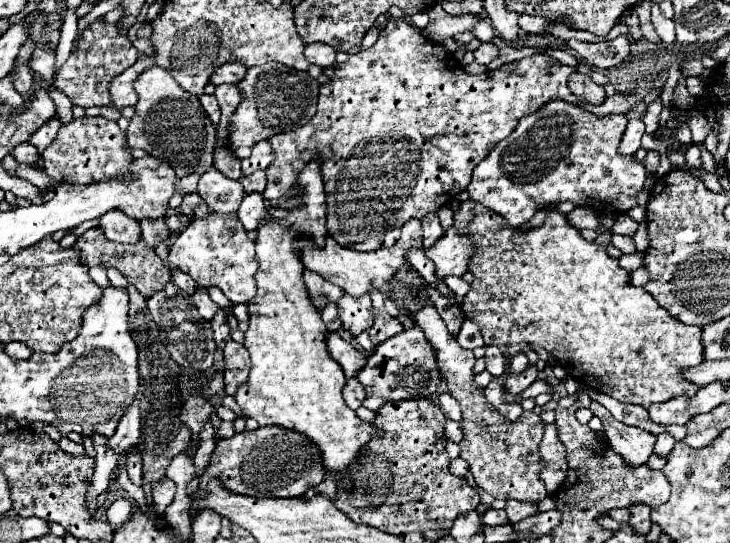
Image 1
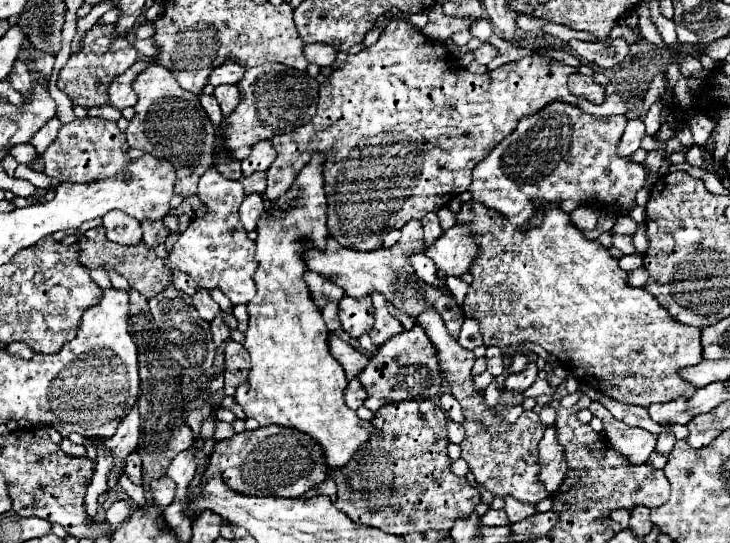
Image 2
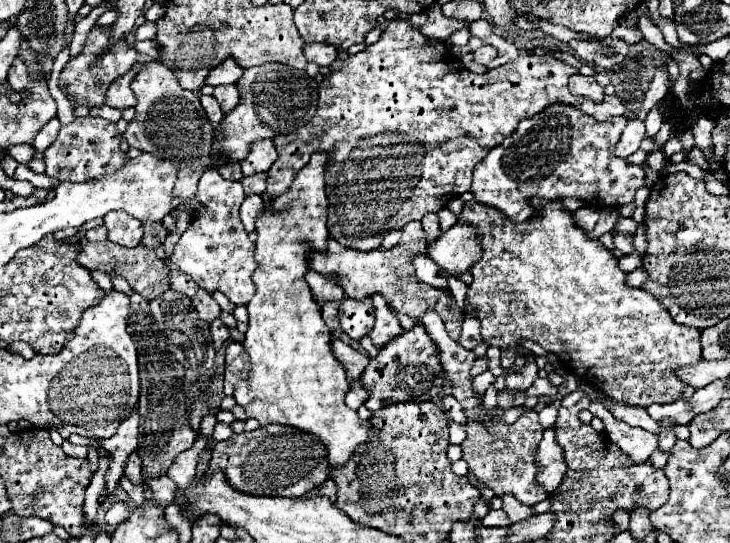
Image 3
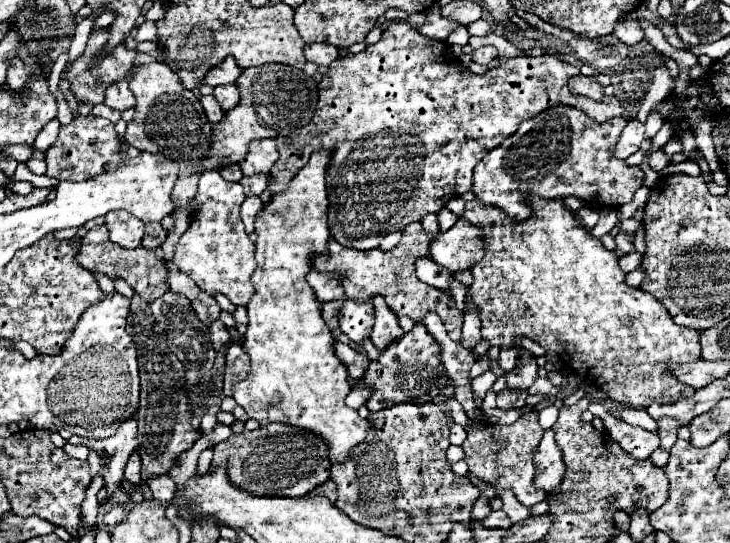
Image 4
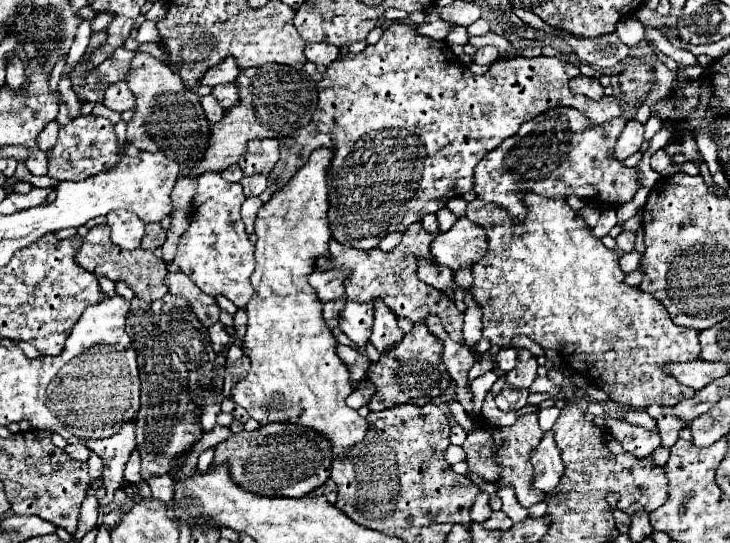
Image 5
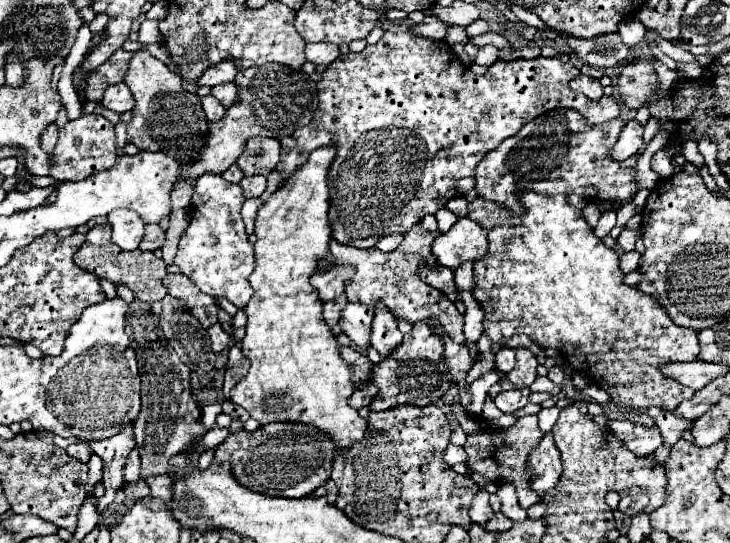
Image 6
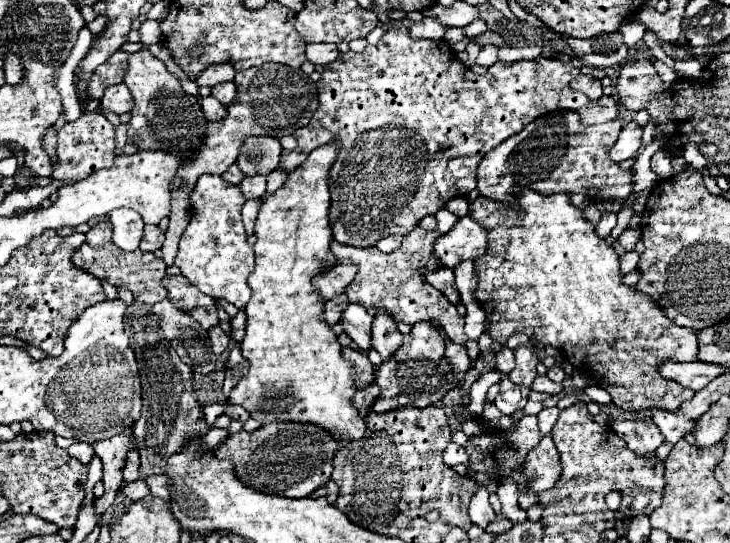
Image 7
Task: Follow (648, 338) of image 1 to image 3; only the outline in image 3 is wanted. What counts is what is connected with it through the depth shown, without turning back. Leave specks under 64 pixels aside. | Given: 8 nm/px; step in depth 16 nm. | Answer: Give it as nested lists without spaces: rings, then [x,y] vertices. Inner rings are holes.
[[[536,200],[534,202],[536,206],[536,212],[542,214],[542,220],[540,222],[526,222],[526,224],[510,224],[508,218],[490,208],[490,206],[484,206],[480,202],[466,202],[462,212],[458,214],[458,222],[466,222],[470,224],[476,232],[478,232],[478,240],[480,240],[480,246],[482,246],[482,258],[472,264],[470,272],[474,276],[474,282],[470,284],[468,288],[468,294],[466,294],[466,306],[464,306],[464,312],[466,314],[474,314],[478,316],[480,320],[480,330],[482,330],[482,338],[488,346],[498,346],[500,350],[504,352],[520,352],[522,348],[522,340],[532,340],[536,344],[540,344],[546,352],[552,352],[560,358],[564,370],[572,372],[582,384],[588,384],[590,388],[598,390],[598,392],[604,392],[608,398],[616,400],[616,402],[622,402],[622,404],[630,404],[630,406],[642,406],[642,408],[648,408],[650,404],[654,402],[660,402],[660,404],[666,404],[666,402],[674,402],[678,398],[686,398],[690,396],[690,388],[688,384],[684,384],[678,376],[676,376],[676,368],[684,366],[684,364],[696,364],[702,360],[702,346],[700,346],[700,330],[696,328],[690,328],[690,326],[684,326],[684,324],[676,324],[672,320],[672,316],[668,314],[668,310],[656,300],[652,298],[646,290],[642,288],[632,288],[626,284],[626,274],[624,270],[620,270],[618,266],[618,258],[614,258],[598,240],[588,240],[584,230],[578,228],[570,216],[570,212],[564,212],[562,210],[562,204],[560,202],[540,202]]]

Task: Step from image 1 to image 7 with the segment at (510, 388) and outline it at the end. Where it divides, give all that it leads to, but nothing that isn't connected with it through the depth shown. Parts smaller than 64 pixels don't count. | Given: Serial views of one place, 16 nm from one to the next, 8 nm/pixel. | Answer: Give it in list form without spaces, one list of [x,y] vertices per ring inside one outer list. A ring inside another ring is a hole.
[[[518,346],[518,348],[520,348],[520,364],[508,374],[508,378],[510,378],[510,382],[514,382],[518,386],[530,386],[532,380],[536,378],[538,358],[530,348],[526,348],[526,346]]]

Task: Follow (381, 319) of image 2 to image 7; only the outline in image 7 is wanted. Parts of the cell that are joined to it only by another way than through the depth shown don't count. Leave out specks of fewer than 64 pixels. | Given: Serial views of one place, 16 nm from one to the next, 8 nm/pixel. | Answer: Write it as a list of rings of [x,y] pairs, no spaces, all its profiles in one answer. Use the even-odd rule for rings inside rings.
[[[384,308],[376,310],[376,318],[372,324],[372,346],[378,350],[382,360],[388,360],[392,352],[402,344],[402,332],[396,326],[396,320],[384,312]]]

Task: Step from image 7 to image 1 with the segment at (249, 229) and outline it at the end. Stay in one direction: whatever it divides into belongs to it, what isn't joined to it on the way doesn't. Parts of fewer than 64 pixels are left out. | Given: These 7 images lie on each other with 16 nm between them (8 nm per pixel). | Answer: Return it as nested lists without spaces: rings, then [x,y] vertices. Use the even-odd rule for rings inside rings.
[[[252,192],[252,194],[244,196],[244,200],[238,208],[238,220],[244,224],[246,230],[256,230],[256,228],[260,228],[262,222],[270,220],[270,210],[266,208],[262,194]]]

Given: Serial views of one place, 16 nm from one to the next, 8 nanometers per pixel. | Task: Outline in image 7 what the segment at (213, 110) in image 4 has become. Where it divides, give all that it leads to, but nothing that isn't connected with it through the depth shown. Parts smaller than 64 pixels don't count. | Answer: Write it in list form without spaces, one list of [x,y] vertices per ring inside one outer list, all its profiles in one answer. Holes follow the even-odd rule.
[[[206,96],[200,100],[202,102],[202,108],[204,108],[204,114],[206,114],[206,120],[210,122],[218,122],[226,116],[226,108],[214,98],[214,96]]]

